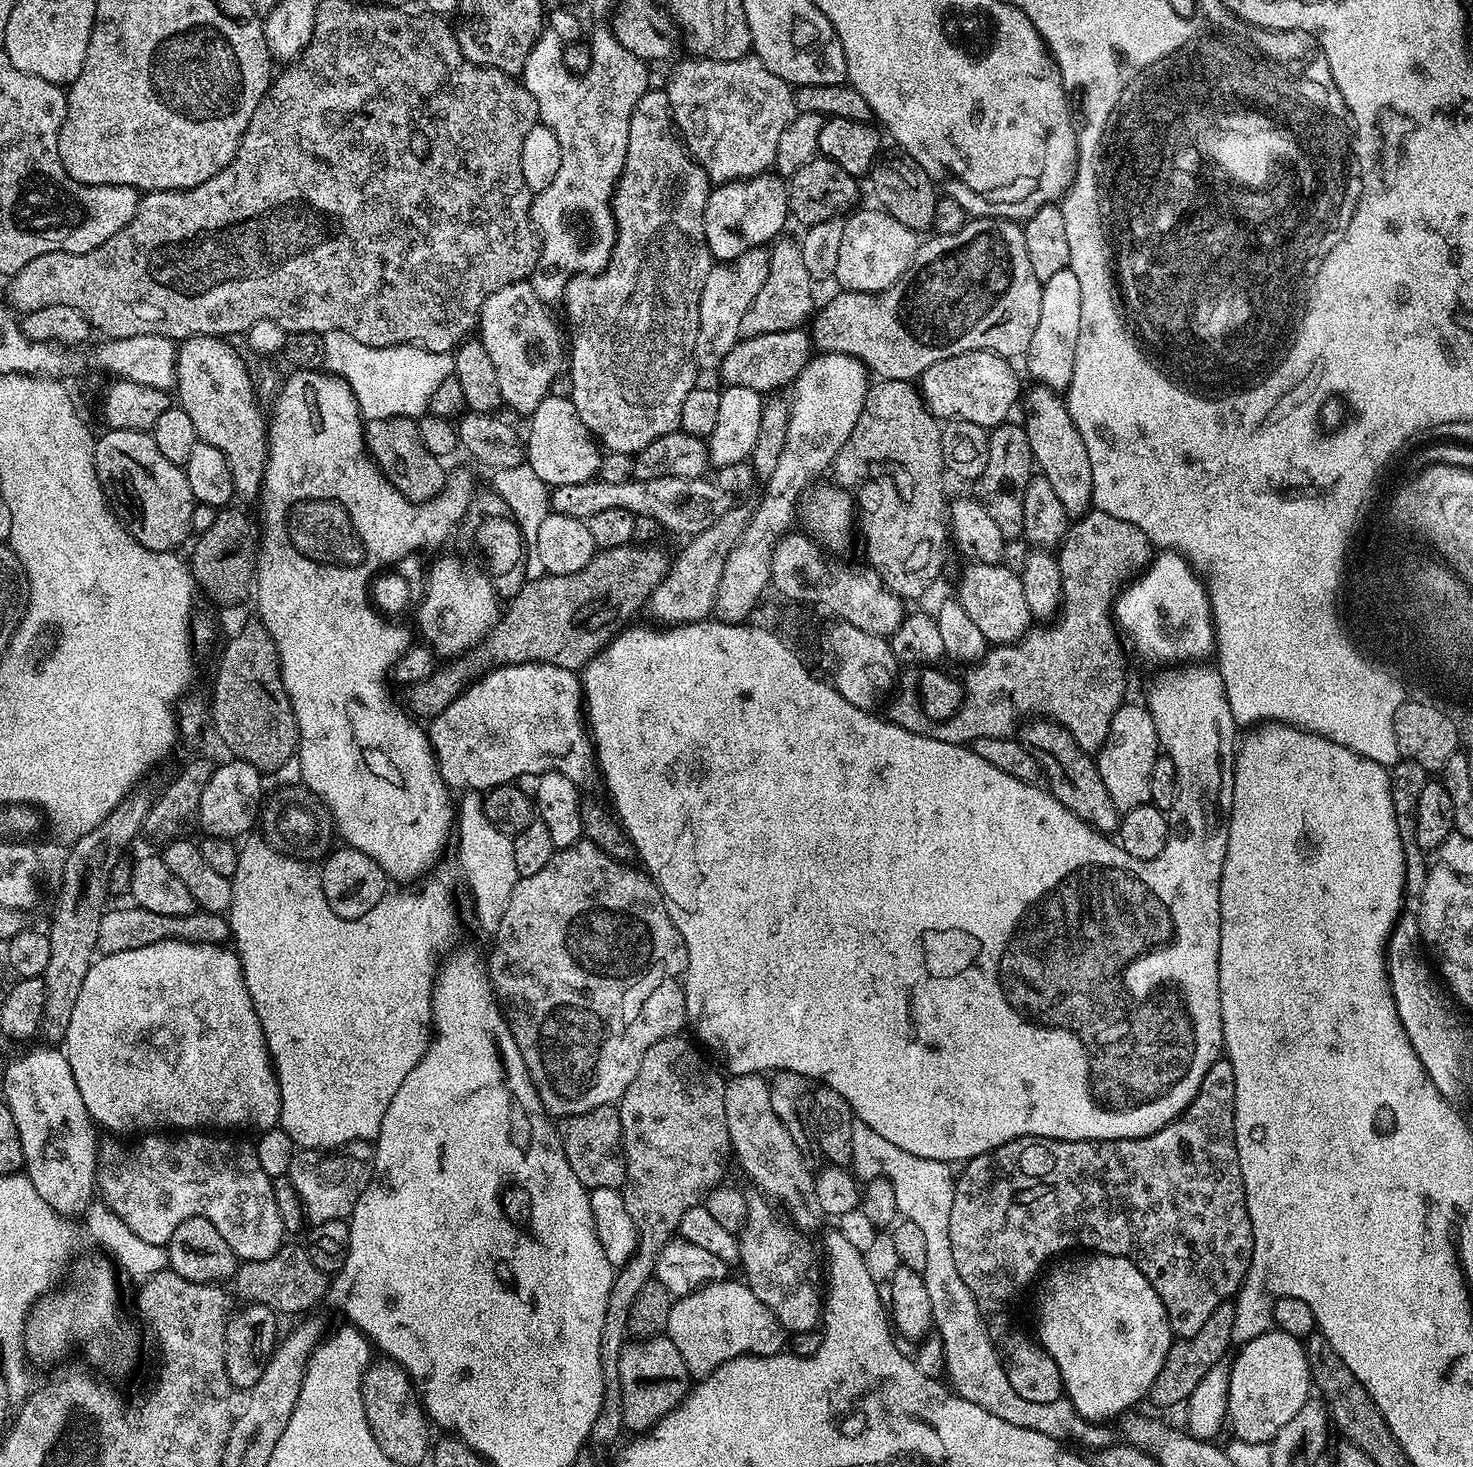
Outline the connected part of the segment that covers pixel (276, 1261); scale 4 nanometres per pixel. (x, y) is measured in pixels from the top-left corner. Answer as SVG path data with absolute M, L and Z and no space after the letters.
M289 1243L274 1254L274 1258L241 1263L236 1269L234 1285L245 1305L264 1304L271 1312L308 1312L330 1292L330 1280L310 1262L307 1247Z

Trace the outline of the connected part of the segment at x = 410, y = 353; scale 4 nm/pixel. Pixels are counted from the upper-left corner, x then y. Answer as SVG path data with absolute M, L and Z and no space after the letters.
M342 330L325 332L323 338L324 368L348 383L365 421L425 415L434 390L456 370L452 352L431 352L413 344L375 348L358 342L358 338L350 338Z

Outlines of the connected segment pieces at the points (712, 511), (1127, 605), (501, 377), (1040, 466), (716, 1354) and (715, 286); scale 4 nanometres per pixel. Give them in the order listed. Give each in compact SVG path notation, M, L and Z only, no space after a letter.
M599 478L584 481L578 485L558 485L550 492L550 508L558 515L568 515L570 518L587 521L594 518L594 514L605 510L626 510L631 516L645 516L652 518L665 533L677 532L683 538L697 536L702 530L714 526L718 518L734 507L734 496L722 489L708 478L691 480L690 478L650 478L649 480L630 479L626 482L606 482Z
M1170 550L1157 551L1150 568L1156 571L1153 580L1147 580L1144 574L1137 575L1128 582L1133 584L1125 583L1119 589L1114 601L1114 623L1123 639L1132 643L1142 659L1157 660L1164 664L1160 666L1207 661L1216 647L1216 635L1205 581L1194 576L1191 563Z
M521 282L494 290L494 294L490 294L482 306L478 325L478 338L482 346L486 346L486 354L490 354L490 362L494 362L504 404L521 412L524 418L530 417L538 404L553 391L552 383L559 372L561 375L566 364L566 344L565 341L564 344L560 341L560 328L556 325L551 310L540 301L539 294L530 285L531 283Z
M1031 385L1024 400L1022 427L1030 444L1033 463L1050 484L1051 492L1067 515L1080 516L1092 504L1093 475L1089 455L1065 401L1044 385Z
M725 1278L689 1296L673 1299L666 1339L674 1342L693 1377L711 1376L716 1369L740 1356L775 1356L783 1344L785 1347L782 1329L771 1310L758 1302L747 1283L732 1279Z
M767 247L751 248L740 256L713 263L702 286L698 310L698 338L694 346L697 369L719 369L722 358L742 339L742 318L746 318L746 310L750 310L754 298L758 298L758 290L762 290L762 282L766 282L766 274L770 274L770 256Z

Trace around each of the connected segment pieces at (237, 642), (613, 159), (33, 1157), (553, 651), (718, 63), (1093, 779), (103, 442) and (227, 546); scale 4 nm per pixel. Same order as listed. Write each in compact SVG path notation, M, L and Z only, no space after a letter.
M259 621L246 625L227 644L218 664L214 680L214 694L210 698L210 722L219 738L226 744L235 759L246 761L268 775L279 770L286 761L293 759L299 747L299 732L293 706L281 680L277 644Z
M611 27L596 28L590 37L592 46L592 65L590 70L577 74L564 65L564 46L558 34L544 30L534 42L533 49L526 58L522 73L522 83L526 90L538 102L539 123L552 128L562 150L562 166L558 166L558 175L546 190L532 197L532 223L540 242L539 271L552 284L563 286L574 276L595 276L610 262L616 249L616 220L612 216L612 195L620 181L622 170L626 166L626 150L630 142L630 120L638 98L650 87L648 81L649 65L639 60L622 42L618 42Z
M56 1046L43 1047L24 1052L5 1066L2 1100L20 1131L28 1181L59 1216L80 1218L94 1200L98 1128L82 1102L82 1094L78 1094L78 1082L70 1074L70 1062L63 1051Z
M631 543L623 544L622 546L614 546L613 548L601 548L596 554L590 558L588 565L582 567L582 570L578 570L577 573L564 574L562 576L553 575L543 575L539 576L536 580L528 580L525 584L520 587L520 593L516 596L511 597L507 601L506 607L503 609L502 615L500 617L499 623L496 624L495 628L489 632L485 640L481 640L475 648L464 653L463 656L457 656L451 662L445 666L437 667L436 671L432 673L432 678L426 682L418 682L417 684L407 685L406 692L408 692L408 704L406 703L406 708L413 717L421 718L420 716L425 716L425 718L431 718L437 716L442 710L446 710L446 706L450 706L459 696L464 692L464 689L468 687L470 682L475 682L484 675L485 672L493 669L499 668L505 664L553 664L554 666L562 666L566 670L571 672L579 673L583 668L587 666L588 663L597 656L605 646L618 635L619 632L624 631L625 628L629 627L633 623L632 620L636 615L639 614L640 608L642 609L647 605L648 599L654 594L654 590L662 582L662 578L666 578L670 567L670 556L667 556L662 549L658 548L655 543Z
M755 54L737 60L688 58L666 83L672 122L688 150L713 185L763 176L776 163L778 138L797 116L793 85L766 70Z
M1039 718L1029 719L1027 722L1021 723L1018 729L1018 739L1020 741L1020 745L1022 746L1022 750L1026 750L1026 754L1030 754L1036 759L1036 763L1040 765L1041 769L1046 773L1046 780L1048 776L1048 784L1046 783L1047 791L1051 792L1052 797L1054 797L1060 805L1064 807L1070 814L1074 814L1077 816L1079 820L1086 823L1092 829L1095 829L1096 832L1100 834L1112 834L1117 831L1118 828L1118 810L1114 806L1114 802L1110 802L1110 794L1106 794L1106 786L1102 786L1102 778L1098 774L1098 770L1096 769L1095 759L1089 753L1086 753L1081 750L1076 742L1074 742L1073 738L1060 724L1054 724L1051 720L1042 720Z
M114 428L105 433L96 442L96 473L104 488L105 497L114 505L120 519L139 544L155 552L176 552L179 544L187 536L193 535L192 515L197 504L183 467L170 462L170 458L166 458L162 450L158 450L151 432Z
M225 506L217 511L210 530L195 537L196 545L190 555L192 576L199 589L220 604L240 604L251 597L256 582L258 532L252 520L240 506Z

